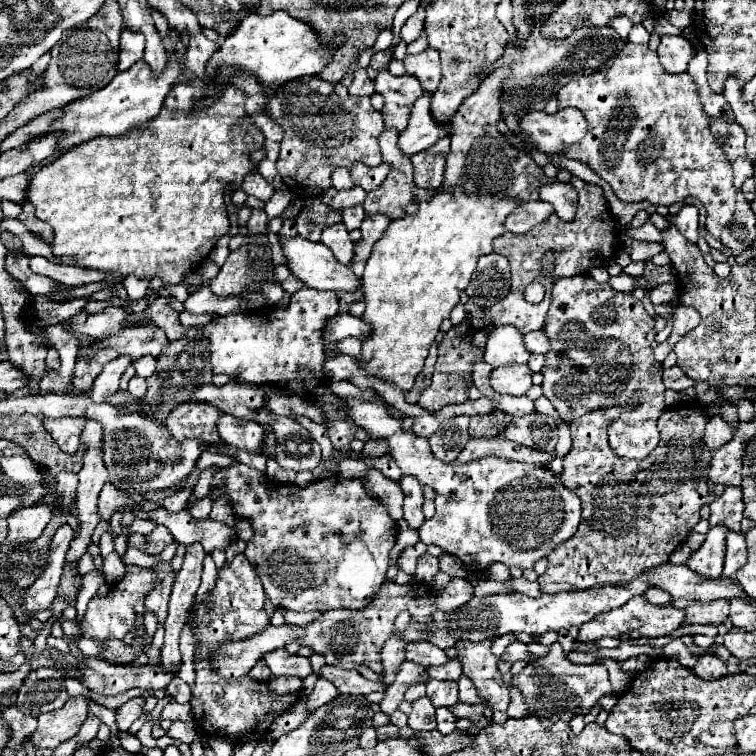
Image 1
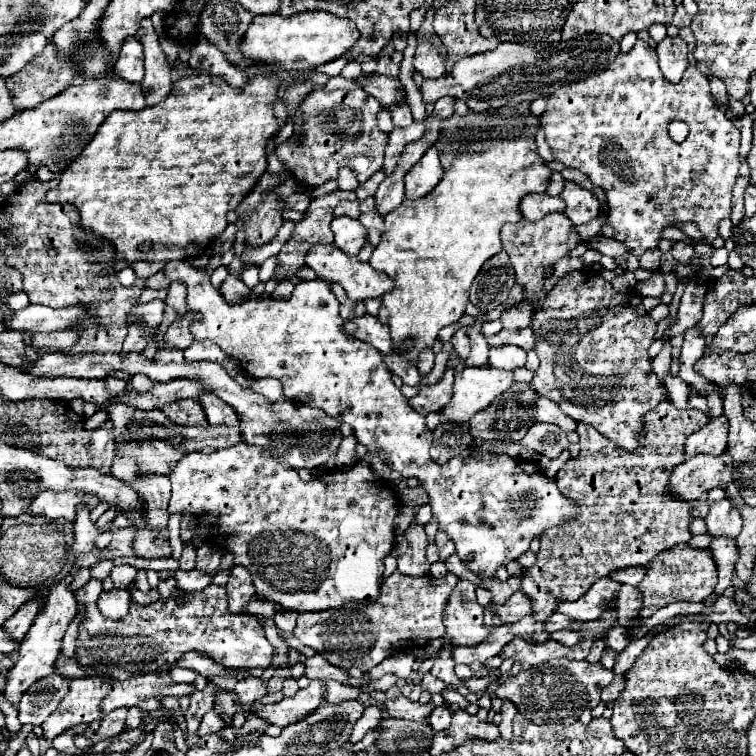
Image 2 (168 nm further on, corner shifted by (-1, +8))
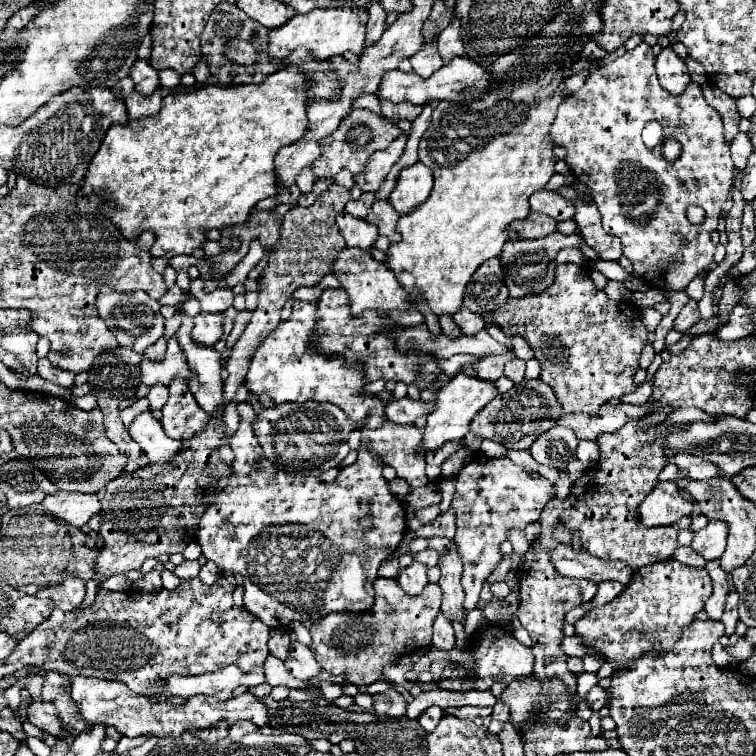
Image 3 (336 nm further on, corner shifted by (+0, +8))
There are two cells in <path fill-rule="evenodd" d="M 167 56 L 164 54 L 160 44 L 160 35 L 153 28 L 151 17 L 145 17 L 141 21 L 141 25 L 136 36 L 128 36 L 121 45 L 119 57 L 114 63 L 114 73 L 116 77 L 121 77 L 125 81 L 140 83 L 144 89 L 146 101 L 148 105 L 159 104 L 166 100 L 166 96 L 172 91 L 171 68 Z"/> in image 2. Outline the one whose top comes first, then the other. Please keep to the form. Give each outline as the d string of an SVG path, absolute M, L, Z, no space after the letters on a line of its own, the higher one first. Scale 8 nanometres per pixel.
M145 17L137 31L139 43L144 51L144 77L140 82L148 105L166 100L172 91L171 68L160 44L160 35L153 28L151 17Z
M128 36L121 45L119 57L113 69L116 77L125 81L140 83L144 77L144 51L136 36Z

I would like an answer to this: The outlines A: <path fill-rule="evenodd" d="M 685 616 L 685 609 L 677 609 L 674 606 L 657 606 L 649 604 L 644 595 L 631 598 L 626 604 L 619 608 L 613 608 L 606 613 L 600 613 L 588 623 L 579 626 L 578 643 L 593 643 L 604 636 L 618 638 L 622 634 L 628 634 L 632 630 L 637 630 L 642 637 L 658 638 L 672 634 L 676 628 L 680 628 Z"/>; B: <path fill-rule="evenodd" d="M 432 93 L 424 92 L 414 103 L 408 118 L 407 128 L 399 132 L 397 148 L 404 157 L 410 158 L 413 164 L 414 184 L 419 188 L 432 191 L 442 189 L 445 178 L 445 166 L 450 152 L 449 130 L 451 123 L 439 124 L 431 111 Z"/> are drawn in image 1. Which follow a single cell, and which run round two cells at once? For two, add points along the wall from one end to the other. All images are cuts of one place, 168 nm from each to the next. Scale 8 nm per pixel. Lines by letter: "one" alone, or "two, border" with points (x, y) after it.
A: one
B: two, border (448, 135), (443, 135), (426, 149), (418, 151), (409, 157)

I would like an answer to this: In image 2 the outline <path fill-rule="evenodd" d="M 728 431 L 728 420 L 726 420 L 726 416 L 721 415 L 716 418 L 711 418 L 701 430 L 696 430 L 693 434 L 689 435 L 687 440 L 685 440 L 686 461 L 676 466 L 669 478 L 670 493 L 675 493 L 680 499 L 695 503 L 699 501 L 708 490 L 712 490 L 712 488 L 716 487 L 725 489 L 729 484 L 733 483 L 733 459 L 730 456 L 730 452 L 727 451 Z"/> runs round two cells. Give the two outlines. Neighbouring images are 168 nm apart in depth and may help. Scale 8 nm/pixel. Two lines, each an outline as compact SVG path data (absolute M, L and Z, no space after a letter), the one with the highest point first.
M726 416L711 418L701 430L696 430L685 440L685 457L697 454L719 456L727 451L729 424Z
M730 452L719 456L697 454L673 469L669 478L670 493L695 503L712 488L727 488L733 483L733 459Z

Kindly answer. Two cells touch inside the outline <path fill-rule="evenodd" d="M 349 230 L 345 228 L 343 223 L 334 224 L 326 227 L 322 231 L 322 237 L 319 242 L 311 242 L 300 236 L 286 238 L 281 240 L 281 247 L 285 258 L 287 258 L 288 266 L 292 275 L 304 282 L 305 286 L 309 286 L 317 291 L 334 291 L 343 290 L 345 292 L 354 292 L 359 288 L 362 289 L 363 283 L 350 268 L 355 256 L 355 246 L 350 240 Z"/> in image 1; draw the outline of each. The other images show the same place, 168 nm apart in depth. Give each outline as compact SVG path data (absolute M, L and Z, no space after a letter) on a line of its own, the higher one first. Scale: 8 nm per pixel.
M343 223L334 224L322 231L322 237L319 241L327 248L330 248L338 262L345 265L353 263L353 257L355 256L355 246L350 240L348 232L349 230L345 228Z
M297 235L293 236L293 238L286 238L281 241L282 251L284 256L286 256L285 258L288 260L288 266L292 275L302 280L305 286L309 286L317 291L334 292L337 292L337 290L354 292L359 288L362 289L362 279L352 272L350 265L338 262L333 256L333 252L330 251L330 248L327 248L324 244L320 242L311 242Z

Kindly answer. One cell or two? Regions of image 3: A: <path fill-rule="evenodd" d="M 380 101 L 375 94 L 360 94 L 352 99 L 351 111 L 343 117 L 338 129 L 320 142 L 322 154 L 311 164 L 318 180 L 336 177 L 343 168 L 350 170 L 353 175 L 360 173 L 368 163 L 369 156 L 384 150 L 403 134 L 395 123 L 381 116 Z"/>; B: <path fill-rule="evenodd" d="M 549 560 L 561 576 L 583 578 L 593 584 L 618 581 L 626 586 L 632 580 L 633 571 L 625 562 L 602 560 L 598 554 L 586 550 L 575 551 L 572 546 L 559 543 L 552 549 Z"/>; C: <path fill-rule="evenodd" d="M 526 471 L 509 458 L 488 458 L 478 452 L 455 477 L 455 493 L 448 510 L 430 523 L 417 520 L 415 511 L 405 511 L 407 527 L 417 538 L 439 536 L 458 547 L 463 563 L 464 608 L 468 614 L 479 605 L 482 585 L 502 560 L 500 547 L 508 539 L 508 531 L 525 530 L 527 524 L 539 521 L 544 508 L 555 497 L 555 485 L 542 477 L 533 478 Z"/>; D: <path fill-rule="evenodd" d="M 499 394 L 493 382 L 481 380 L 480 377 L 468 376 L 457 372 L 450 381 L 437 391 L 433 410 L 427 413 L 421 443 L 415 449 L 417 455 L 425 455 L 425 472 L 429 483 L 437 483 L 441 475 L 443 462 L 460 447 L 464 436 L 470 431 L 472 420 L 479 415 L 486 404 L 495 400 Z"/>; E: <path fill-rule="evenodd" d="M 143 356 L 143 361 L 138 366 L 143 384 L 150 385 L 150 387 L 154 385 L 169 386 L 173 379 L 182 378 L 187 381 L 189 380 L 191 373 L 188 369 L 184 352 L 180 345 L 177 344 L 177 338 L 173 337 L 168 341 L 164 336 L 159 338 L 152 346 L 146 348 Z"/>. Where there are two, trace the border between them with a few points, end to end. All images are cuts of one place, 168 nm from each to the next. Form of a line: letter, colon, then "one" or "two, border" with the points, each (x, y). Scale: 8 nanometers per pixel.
A: two, border (351, 109), (370, 109), (380, 115)
B: one
C: two, border (451, 507), (455, 512), (452, 541)
D: two, border (460, 441), (458, 439), (451, 440), (425, 455)
E: two, border (168, 341), (164, 355), (160, 360), (150, 360), (144, 357)

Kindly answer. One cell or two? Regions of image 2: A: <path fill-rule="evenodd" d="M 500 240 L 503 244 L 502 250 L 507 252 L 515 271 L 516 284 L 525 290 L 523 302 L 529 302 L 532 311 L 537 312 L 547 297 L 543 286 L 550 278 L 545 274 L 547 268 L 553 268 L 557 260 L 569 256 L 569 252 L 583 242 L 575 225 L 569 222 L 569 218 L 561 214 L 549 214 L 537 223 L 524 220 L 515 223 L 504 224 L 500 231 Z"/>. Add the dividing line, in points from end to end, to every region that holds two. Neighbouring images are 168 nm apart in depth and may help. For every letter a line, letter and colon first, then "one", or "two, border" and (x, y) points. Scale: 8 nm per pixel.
A: one

